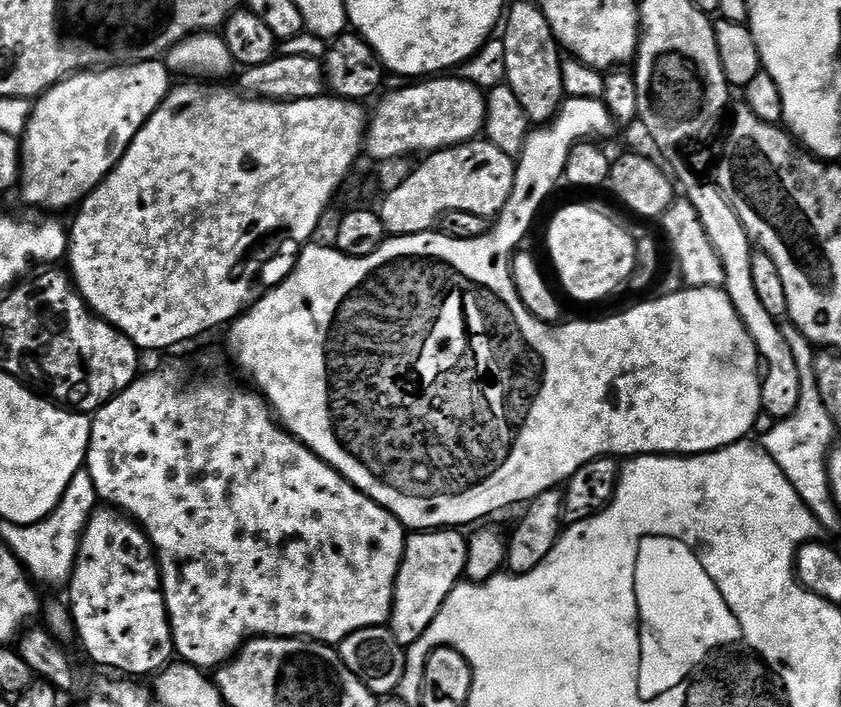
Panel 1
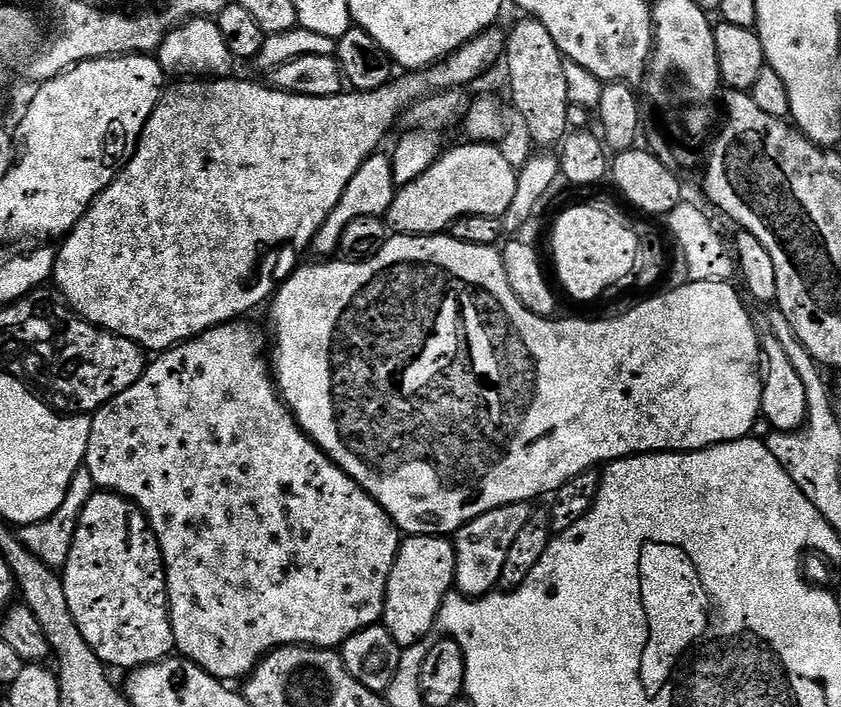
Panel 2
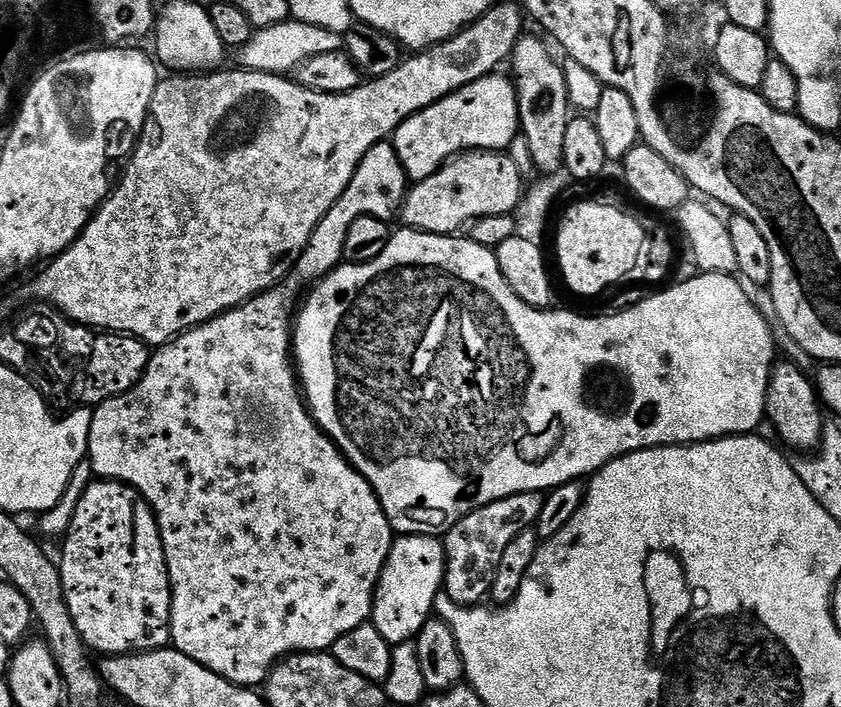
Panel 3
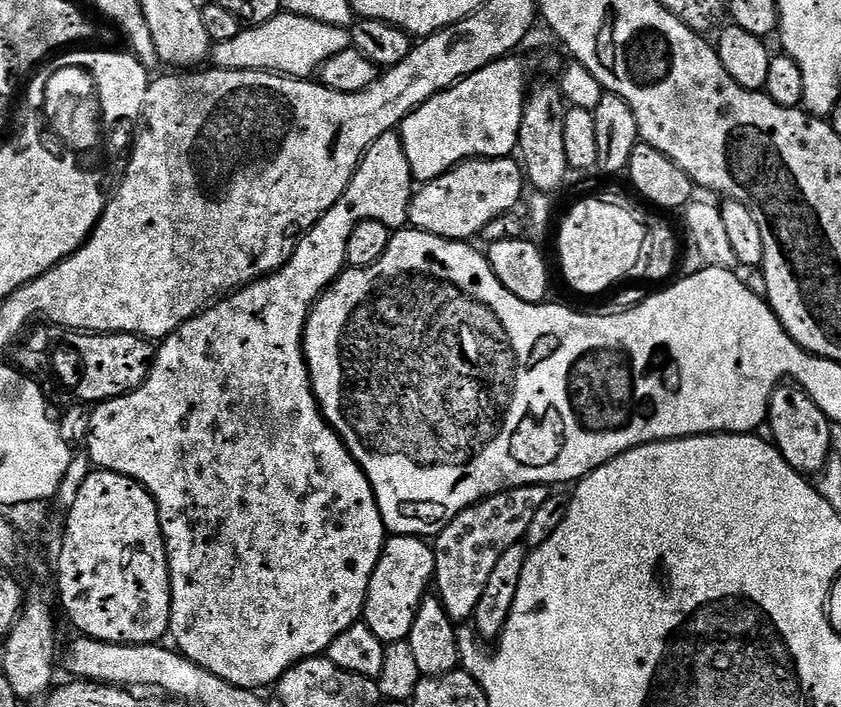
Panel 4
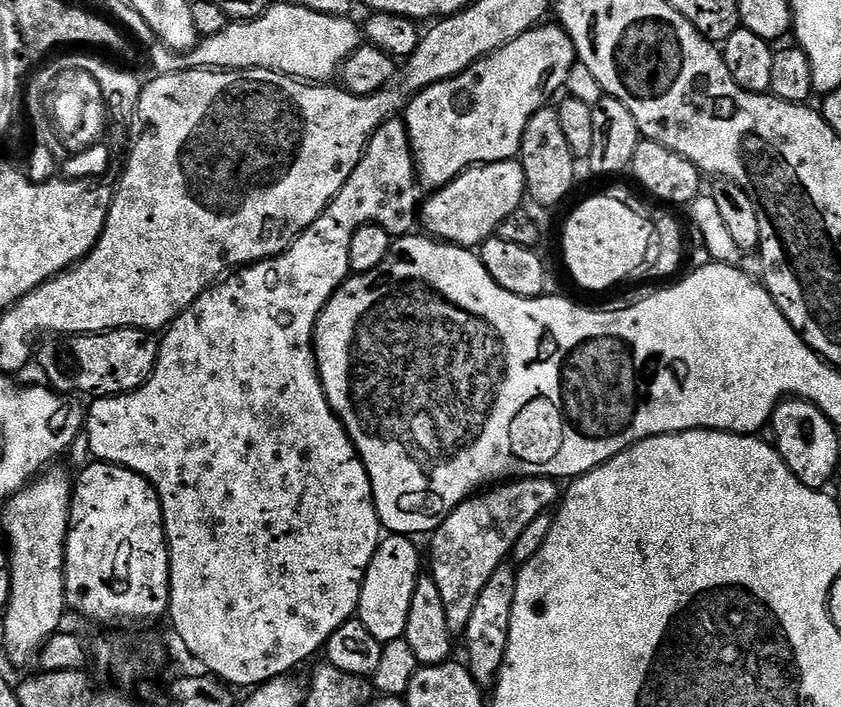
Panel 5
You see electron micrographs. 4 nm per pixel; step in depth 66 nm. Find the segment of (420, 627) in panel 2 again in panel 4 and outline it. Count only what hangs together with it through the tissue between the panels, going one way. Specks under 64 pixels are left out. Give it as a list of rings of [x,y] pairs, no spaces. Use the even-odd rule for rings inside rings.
[[[389,535],[384,541],[384,553],[374,566],[370,586],[364,603],[363,623],[386,646],[407,640],[410,626],[414,626],[414,614],[423,602],[436,575],[436,553],[427,539],[418,536]]]

